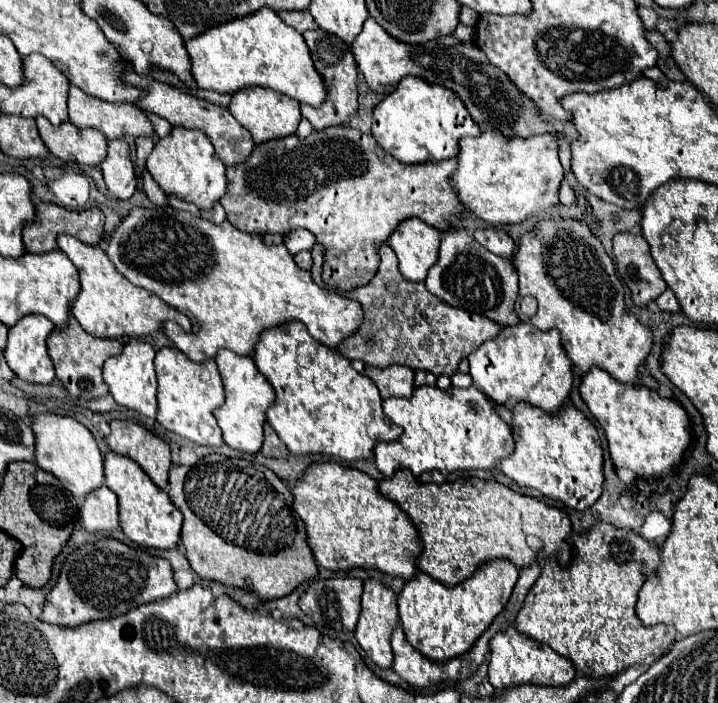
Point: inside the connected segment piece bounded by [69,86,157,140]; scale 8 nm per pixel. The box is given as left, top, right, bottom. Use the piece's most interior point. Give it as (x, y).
(116, 121)

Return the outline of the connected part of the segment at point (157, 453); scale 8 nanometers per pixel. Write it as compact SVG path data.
M113 420L111 434L105 442L113 452L135 460L159 488L167 486L167 474L171 468L167 442L129 420Z

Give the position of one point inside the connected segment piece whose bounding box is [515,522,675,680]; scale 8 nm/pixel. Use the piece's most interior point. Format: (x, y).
(585, 611)

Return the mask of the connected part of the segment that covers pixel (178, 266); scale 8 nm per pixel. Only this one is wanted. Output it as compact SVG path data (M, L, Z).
M133 208L129 216L115 228L107 246L107 256L131 284L159 296L165 304L179 310L193 322L193 332L189 334L177 324L165 326L167 338L171 338L173 344L193 362L215 360L219 350L223 348L235 354L253 356L255 344L263 330L277 328L291 320L303 322L317 342L331 350L337 350L339 344L355 334L365 320L365 310L357 300L317 286L311 278L311 272L305 272L295 264L285 244L265 246L261 242L261 236L241 232L231 222L215 226L209 220L175 208Z

